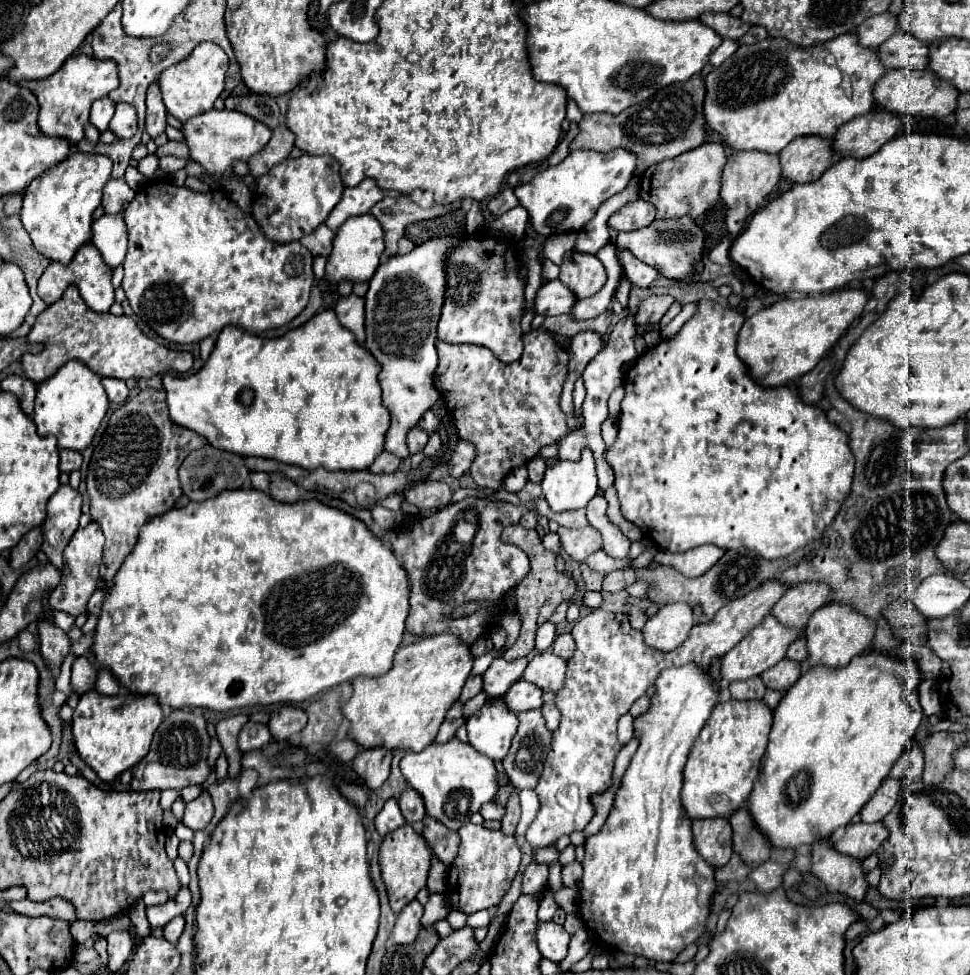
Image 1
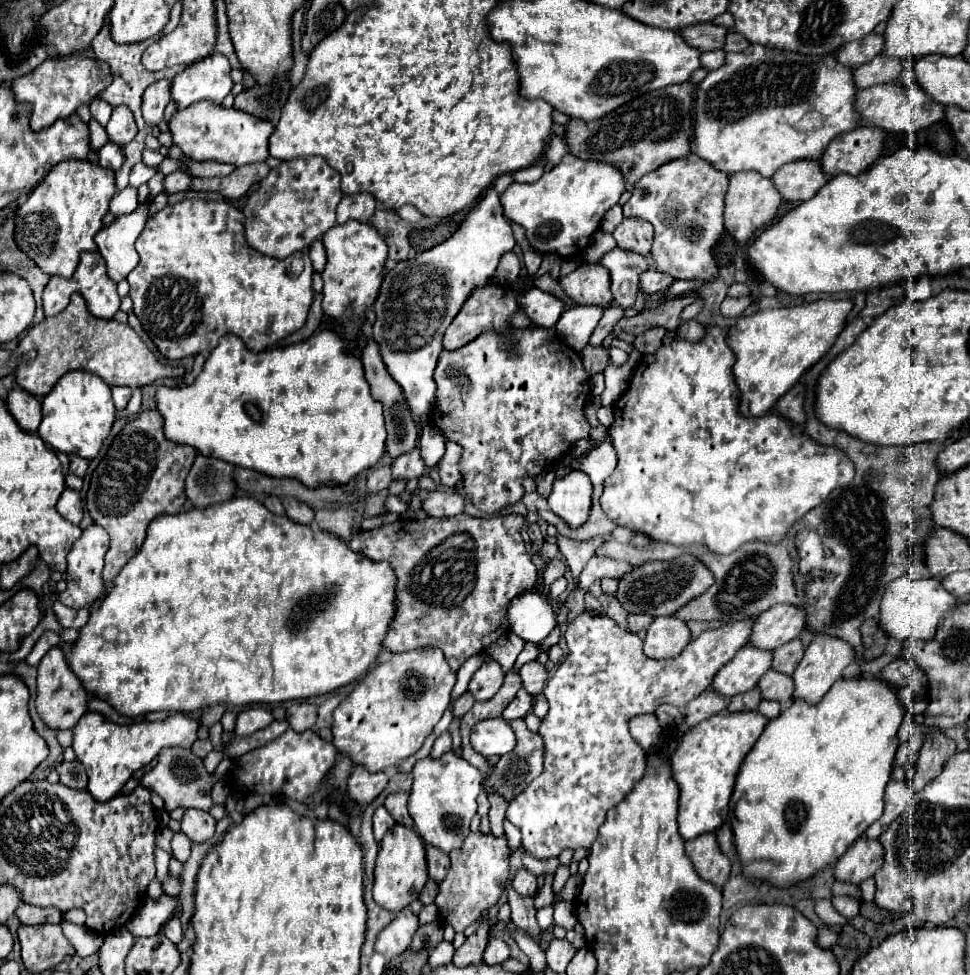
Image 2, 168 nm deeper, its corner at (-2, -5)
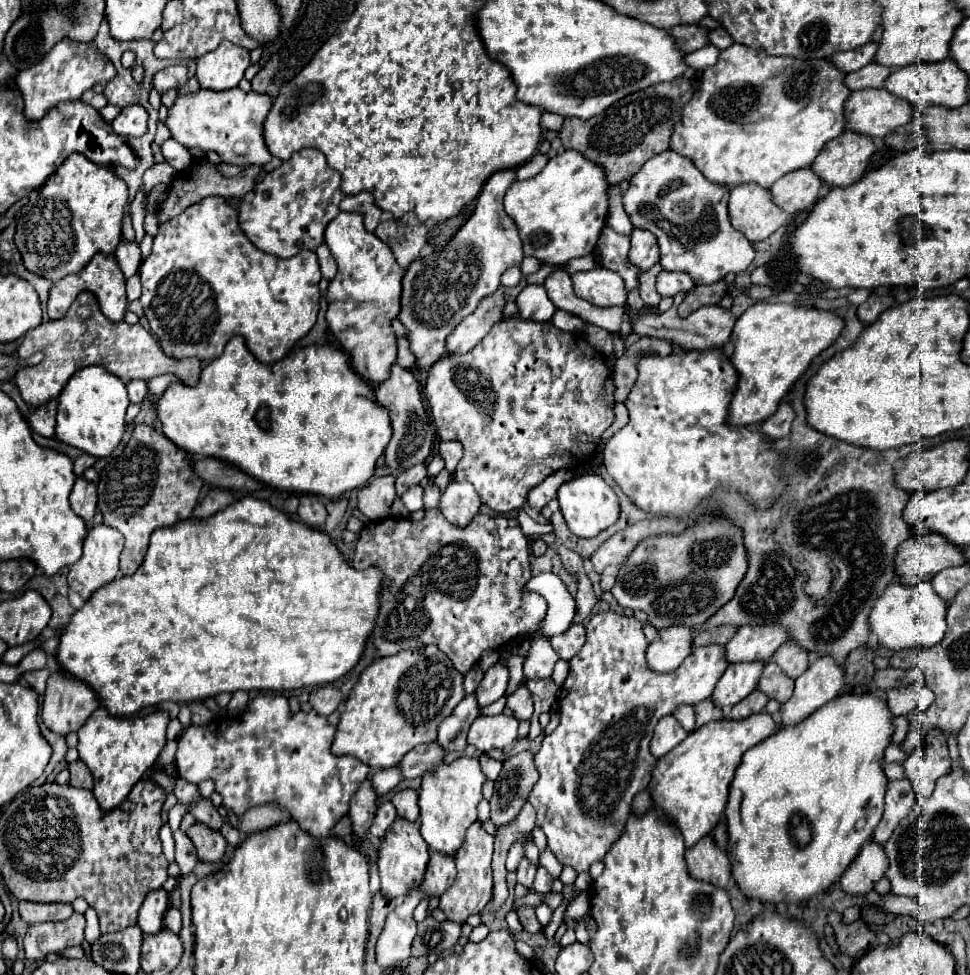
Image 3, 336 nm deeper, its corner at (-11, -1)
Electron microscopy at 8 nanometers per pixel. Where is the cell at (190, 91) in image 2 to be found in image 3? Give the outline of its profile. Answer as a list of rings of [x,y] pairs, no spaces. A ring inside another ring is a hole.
[[[222,42],[216,50],[196,60],[196,80],[206,90],[236,88],[250,66],[250,52],[232,42]]]

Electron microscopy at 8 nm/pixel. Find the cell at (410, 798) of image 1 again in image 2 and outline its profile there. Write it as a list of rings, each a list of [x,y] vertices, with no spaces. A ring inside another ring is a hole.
[[[395,792],[395,794],[389,794],[387,796],[387,800],[385,800],[385,808],[387,808],[387,812],[399,822],[399,824],[403,824],[403,826],[413,826],[413,820],[411,820],[411,816],[409,816],[409,812],[407,812],[407,794],[405,792]]]

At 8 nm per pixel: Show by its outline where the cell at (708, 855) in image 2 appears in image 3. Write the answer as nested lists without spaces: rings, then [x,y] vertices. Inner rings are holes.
[[[710,834],[700,838],[698,844],[694,844],[692,848],[686,850],[686,862],[688,862],[688,870],[694,878],[706,880],[720,888],[728,886],[730,876],[732,876],[730,860],[728,860],[726,852],[716,846],[716,842]]]

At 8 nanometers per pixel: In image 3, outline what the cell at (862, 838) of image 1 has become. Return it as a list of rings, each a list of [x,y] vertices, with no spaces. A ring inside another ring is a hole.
[[[868,842],[848,870],[840,878],[840,886],[848,894],[864,894],[874,888],[874,884],[888,870],[888,856],[884,848],[876,842]]]

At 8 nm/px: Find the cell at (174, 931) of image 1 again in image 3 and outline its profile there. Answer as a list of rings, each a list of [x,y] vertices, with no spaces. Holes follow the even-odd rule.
[[[170,908],[168,910],[168,914],[164,918],[164,926],[168,930],[172,930],[174,934],[180,934],[180,930],[182,930],[182,914],[180,914],[178,908]]]

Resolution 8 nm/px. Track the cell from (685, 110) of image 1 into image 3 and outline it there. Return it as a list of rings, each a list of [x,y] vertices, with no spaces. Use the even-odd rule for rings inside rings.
[[[678,78],[672,84],[656,84],[648,90],[630,94],[628,98],[612,104],[608,112],[590,120],[566,118],[560,130],[562,146],[574,148],[588,160],[604,166],[608,182],[618,186],[622,180],[630,180],[648,158],[670,148],[672,130],[680,122],[682,108],[688,104],[692,94],[694,90],[690,80]]]

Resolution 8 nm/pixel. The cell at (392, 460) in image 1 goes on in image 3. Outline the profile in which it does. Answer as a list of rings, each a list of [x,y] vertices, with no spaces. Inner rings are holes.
[[[382,476],[370,480],[358,492],[358,508],[366,520],[382,520],[388,516],[388,510],[396,498],[394,476]]]

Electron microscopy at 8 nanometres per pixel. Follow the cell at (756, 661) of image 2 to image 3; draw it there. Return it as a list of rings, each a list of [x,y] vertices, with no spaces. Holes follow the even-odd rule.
[[[734,662],[726,668],[724,676],[718,680],[712,700],[720,708],[730,708],[746,698],[758,684],[758,678],[766,662]]]

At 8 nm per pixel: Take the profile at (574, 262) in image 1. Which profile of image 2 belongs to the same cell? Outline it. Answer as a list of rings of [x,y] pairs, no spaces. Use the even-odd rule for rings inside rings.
[[[581,264],[577,270],[561,278],[563,290],[577,304],[595,304],[607,308],[613,302],[611,278],[599,264]]]

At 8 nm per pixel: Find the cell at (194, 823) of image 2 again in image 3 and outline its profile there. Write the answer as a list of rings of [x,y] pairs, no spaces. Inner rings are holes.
[[[196,822],[186,830],[186,834],[194,842],[200,860],[216,862],[222,858],[226,850],[226,838],[222,836],[220,830],[214,830],[210,826],[204,826],[202,822]]]

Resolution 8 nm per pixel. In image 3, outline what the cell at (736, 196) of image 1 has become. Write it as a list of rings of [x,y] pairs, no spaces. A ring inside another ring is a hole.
[[[756,182],[734,186],[730,190],[728,210],[732,226],[750,242],[766,240],[788,220],[788,214],[774,204],[770,190]]]

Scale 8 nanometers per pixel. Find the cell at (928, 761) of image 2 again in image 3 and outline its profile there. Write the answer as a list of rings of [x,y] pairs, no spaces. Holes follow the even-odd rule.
[[[930,730],[924,738],[924,744],[916,748],[902,766],[914,786],[916,796],[920,800],[928,798],[936,788],[936,780],[948,774],[952,768],[946,734],[942,730]]]

